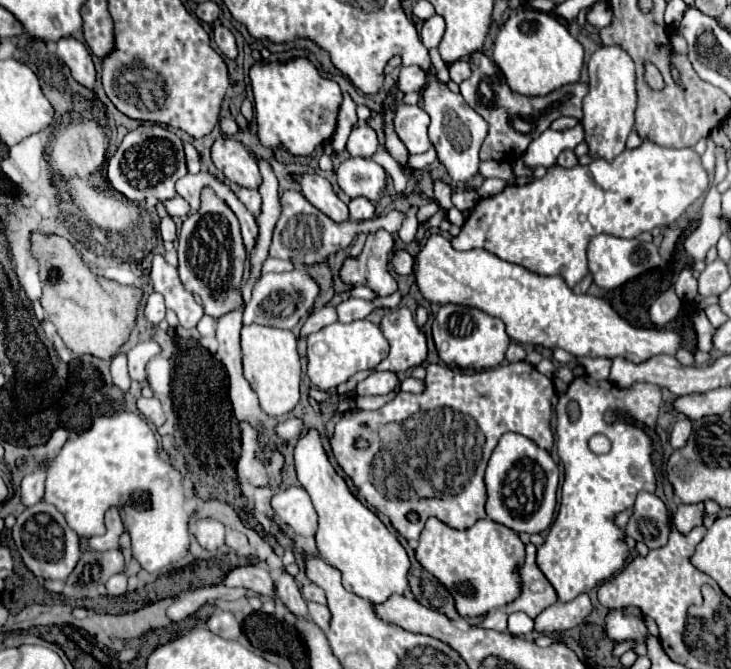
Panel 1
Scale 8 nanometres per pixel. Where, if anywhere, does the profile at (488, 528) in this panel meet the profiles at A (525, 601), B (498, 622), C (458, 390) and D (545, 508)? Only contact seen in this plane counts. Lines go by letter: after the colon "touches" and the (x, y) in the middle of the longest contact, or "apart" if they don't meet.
A: touches (520, 577)
B: touches (490, 611)
C: touches (447, 525)
D: touches (503, 524)

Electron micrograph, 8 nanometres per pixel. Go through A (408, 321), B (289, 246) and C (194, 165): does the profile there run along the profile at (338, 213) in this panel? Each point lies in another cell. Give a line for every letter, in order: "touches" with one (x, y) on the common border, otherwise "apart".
A: apart
B: touches (321, 210)
C: apart

